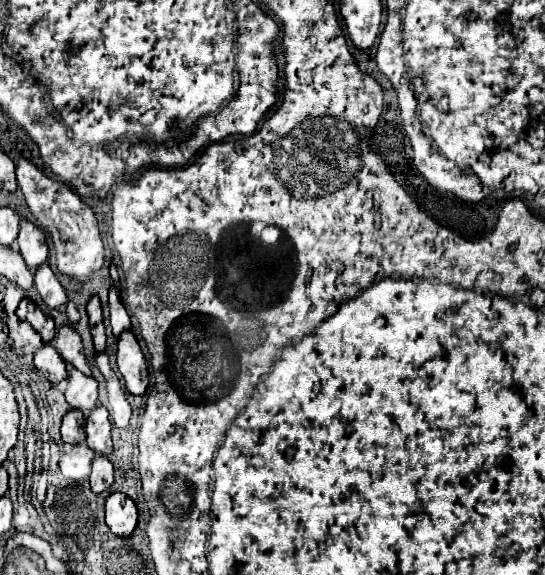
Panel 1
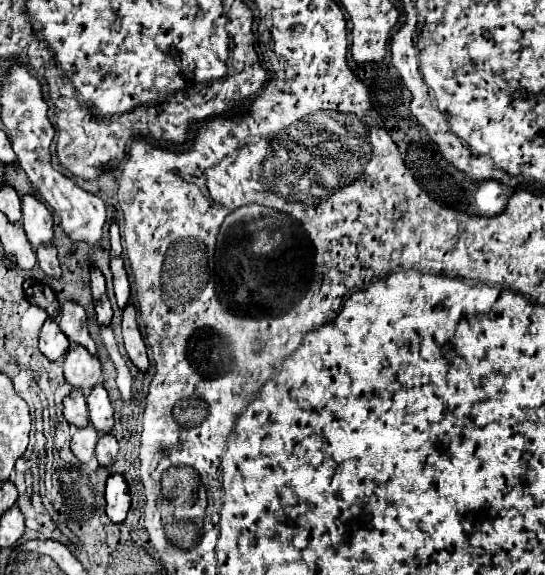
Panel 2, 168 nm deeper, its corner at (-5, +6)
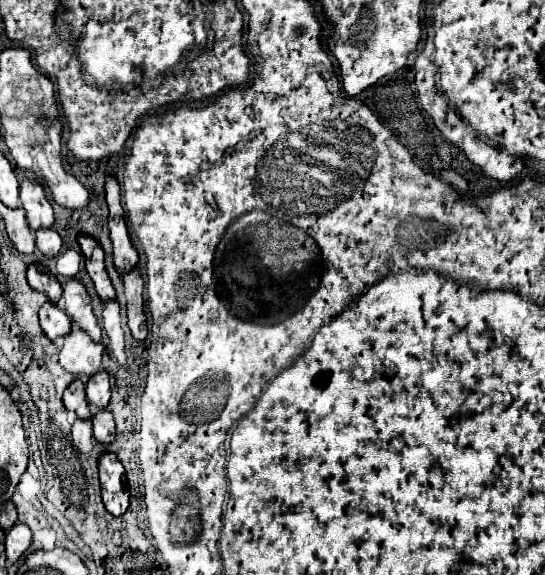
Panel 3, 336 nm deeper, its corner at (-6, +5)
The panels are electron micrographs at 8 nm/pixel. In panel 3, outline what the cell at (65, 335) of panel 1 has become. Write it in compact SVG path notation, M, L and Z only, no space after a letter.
M70 279L64 285L64 305L62 309L66 311L66 315L70 315L70 319L74 323L78 323L78 327L86 327L86 331L90 331L92 339L102 339L102 327L98 325L98 319L92 311L92 301L90 295L84 287L82 281L78 279Z

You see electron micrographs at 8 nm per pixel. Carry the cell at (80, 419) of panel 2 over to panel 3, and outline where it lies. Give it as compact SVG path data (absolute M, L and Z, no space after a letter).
M76 377L68 389L64 391L64 397L62 397L66 409L70 411L76 411L76 415L80 419L90 419L92 417L92 409L88 405L88 399L86 399L86 391L84 391L84 383Z

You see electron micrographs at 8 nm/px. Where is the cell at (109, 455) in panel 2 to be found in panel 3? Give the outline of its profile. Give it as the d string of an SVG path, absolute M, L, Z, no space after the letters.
M100 409L94 413L92 417L92 425L94 425L94 437L104 443L104 445L110 445L114 443L116 439L116 433L114 433L114 417L108 409Z

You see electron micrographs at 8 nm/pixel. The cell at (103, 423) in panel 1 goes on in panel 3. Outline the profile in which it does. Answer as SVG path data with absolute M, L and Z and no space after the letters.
M98 371L90 375L86 383L86 399L96 407L102 409L110 401L110 377L106 371Z

